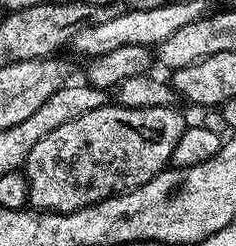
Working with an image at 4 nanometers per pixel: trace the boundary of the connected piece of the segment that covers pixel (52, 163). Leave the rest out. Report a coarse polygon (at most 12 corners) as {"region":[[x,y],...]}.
{"region":[[107,104],[28,152],[29,205],[67,214],[148,184],[188,125]]}

